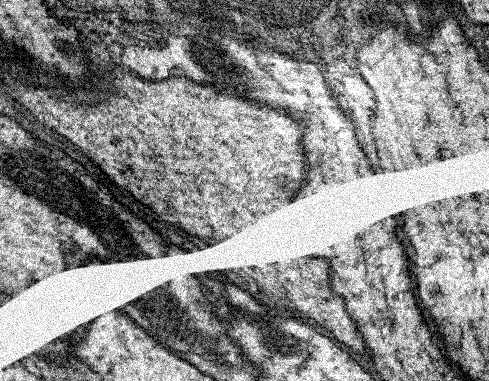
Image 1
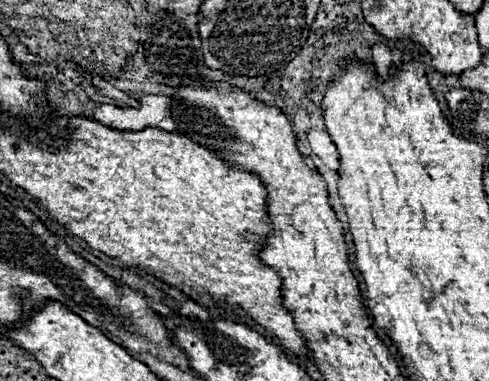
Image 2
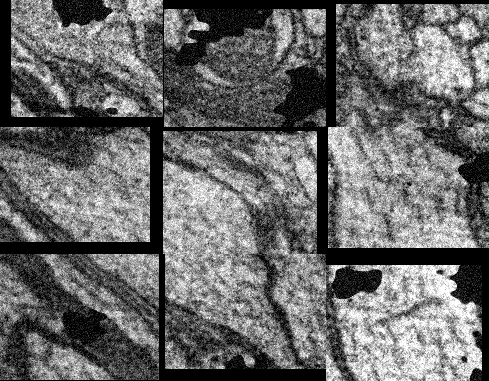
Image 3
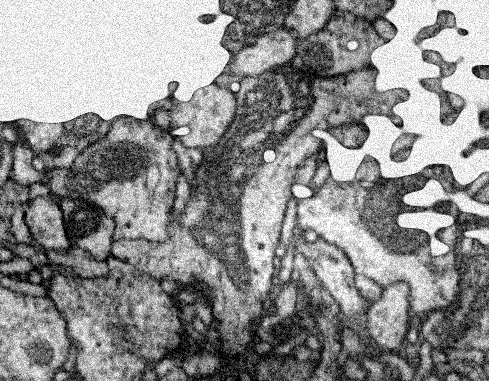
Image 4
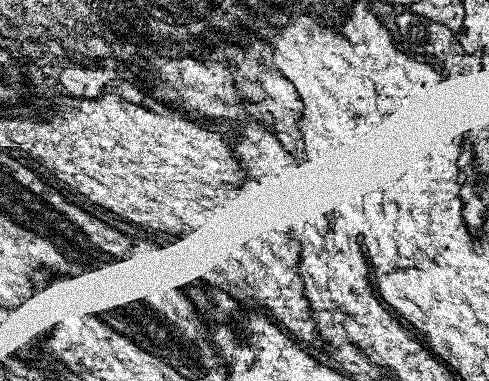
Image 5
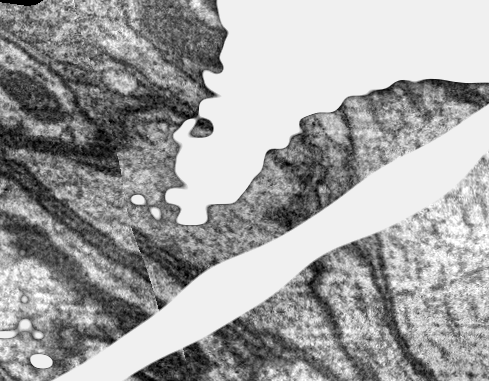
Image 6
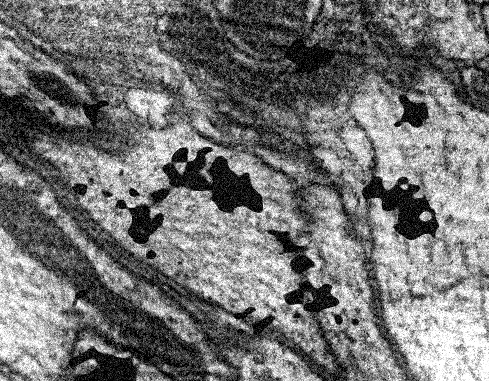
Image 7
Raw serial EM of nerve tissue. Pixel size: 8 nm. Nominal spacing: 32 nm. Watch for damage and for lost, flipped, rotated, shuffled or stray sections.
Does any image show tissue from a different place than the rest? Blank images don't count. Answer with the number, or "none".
4

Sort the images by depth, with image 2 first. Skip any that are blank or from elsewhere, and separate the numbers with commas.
2, 1, 5, 7, 3, 6

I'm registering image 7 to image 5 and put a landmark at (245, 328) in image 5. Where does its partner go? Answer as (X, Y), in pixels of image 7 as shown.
(250, 339)

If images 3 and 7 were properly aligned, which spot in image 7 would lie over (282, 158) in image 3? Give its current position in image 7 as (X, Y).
(333, 135)

